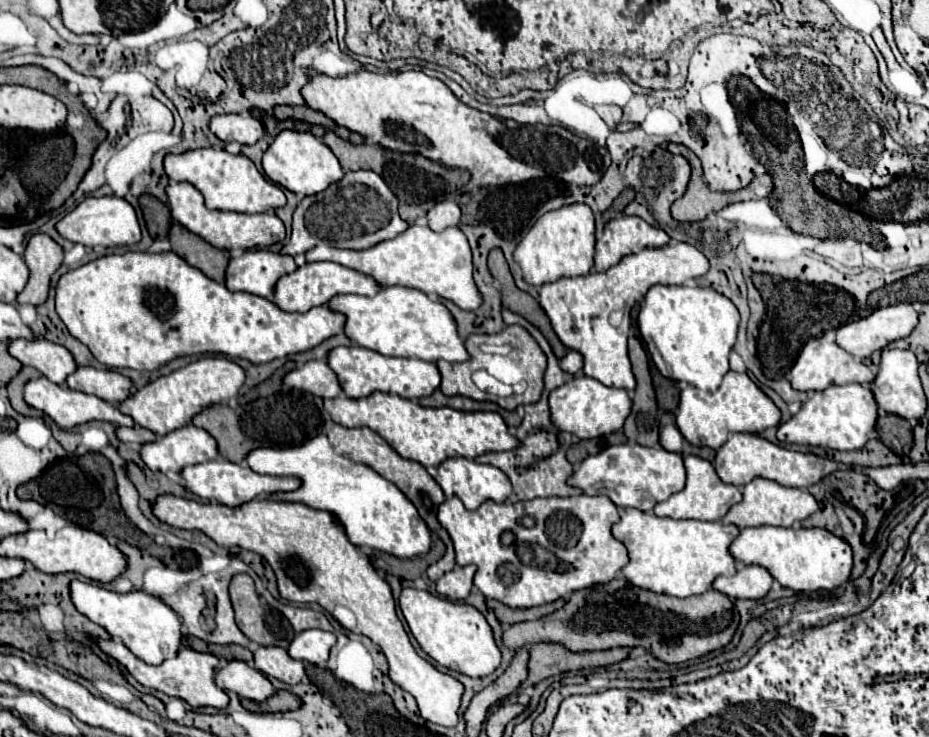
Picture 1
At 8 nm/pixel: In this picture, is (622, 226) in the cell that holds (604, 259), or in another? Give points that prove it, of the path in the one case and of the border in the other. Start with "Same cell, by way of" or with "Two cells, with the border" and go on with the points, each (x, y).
Same cell, by way of (606, 259)

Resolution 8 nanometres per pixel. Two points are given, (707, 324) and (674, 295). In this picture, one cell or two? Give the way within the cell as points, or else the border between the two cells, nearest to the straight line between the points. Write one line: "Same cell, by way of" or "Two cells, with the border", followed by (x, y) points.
Same cell, by way of (707, 323), (683, 311)

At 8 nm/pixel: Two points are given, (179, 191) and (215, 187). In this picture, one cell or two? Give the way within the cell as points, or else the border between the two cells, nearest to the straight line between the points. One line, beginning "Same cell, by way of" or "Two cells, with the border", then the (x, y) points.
Two cells, with the border (169, 181), (192, 184), (204, 196), (205, 205), (212, 210), (252, 214), (275, 211)

